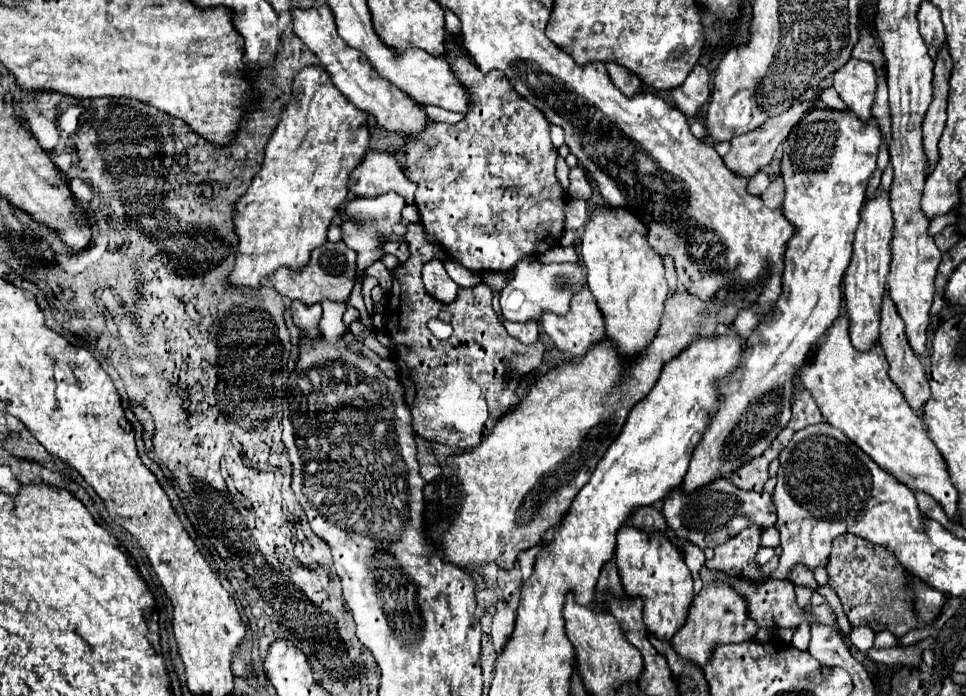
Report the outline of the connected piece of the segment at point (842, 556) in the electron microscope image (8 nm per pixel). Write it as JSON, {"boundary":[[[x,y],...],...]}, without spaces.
{"boundary":[[[844,534],[832,542],[832,554],[826,564],[828,584],[840,596],[846,616],[852,626],[870,626],[874,632],[890,630],[896,638],[902,638],[908,630],[916,628],[916,616],[912,610],[914,596],[904,592],[904,568],[892,556],[892,552],[880,544],[868,544],[858,536]]]}

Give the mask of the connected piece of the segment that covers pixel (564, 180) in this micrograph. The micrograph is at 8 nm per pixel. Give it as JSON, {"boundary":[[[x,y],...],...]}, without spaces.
{"boundary":[[[558,156],[558,160],[556,160],[556,176],[558,176],[560,184],[564,186],[564,190],[568,188],[568,172],[570,172],[570,168],[566,166],[564,158],[562,158],[562,156]]]}

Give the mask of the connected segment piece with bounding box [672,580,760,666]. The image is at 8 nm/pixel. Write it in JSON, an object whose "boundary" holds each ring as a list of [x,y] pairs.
{"boundary":[[[712,580],[692,598],[692,604],[688,610],[688,620],[672,636],[672,646],[682,658],[686,658],[698,666],[704,666],[716,644],[746,642],[746,640],[752,640],[758,630],[760,630],[760,626],[748,616],[748,600],[738,596],[738,592],[728,582]]]}

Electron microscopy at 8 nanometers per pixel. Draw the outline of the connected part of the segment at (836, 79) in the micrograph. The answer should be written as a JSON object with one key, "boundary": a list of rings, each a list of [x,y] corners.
{"boundary":[[[850,58],[844,68],[834,72],[832,86],[860,120],[868,120],[872,116],[870,106],[876,90],[876,68],[870,62]]]}

